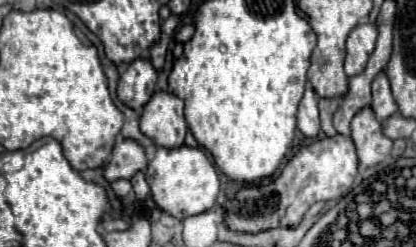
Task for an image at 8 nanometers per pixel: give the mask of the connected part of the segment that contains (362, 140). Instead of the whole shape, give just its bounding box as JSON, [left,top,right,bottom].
[350,107,392,167]

